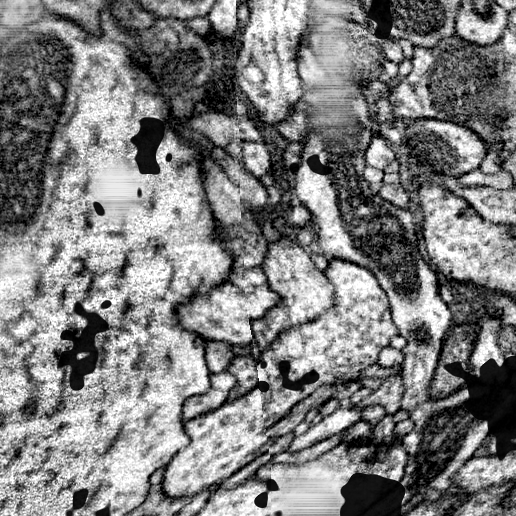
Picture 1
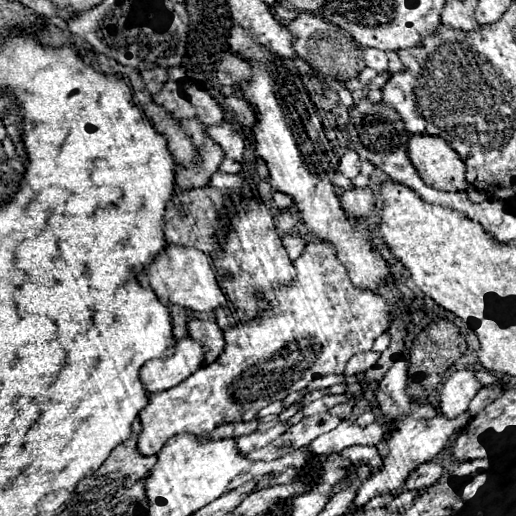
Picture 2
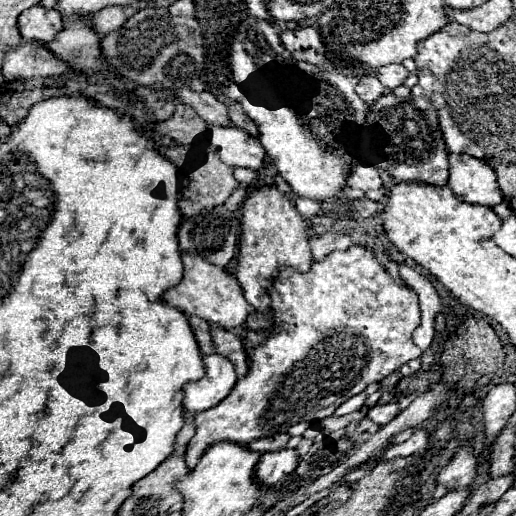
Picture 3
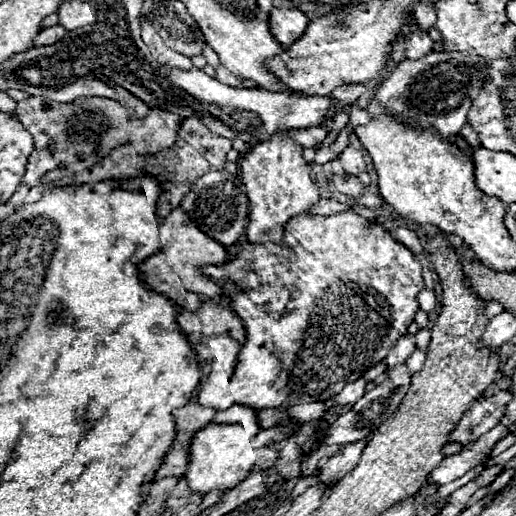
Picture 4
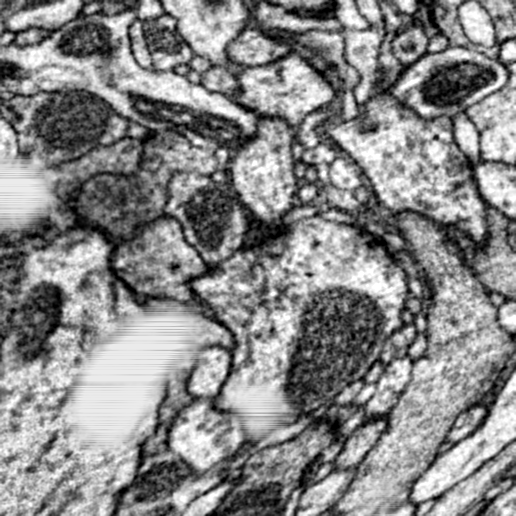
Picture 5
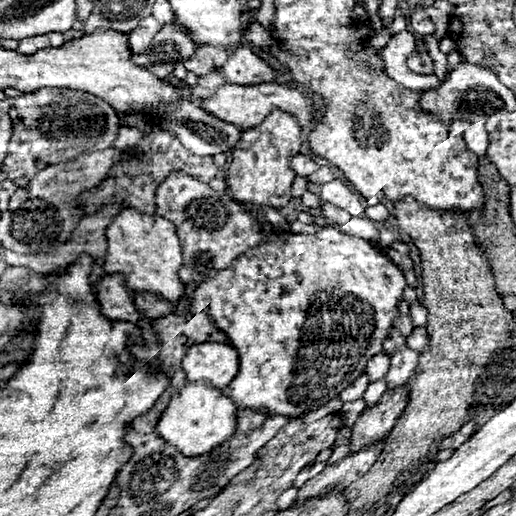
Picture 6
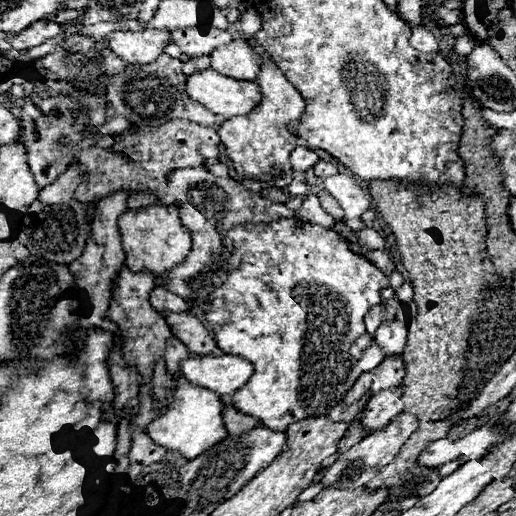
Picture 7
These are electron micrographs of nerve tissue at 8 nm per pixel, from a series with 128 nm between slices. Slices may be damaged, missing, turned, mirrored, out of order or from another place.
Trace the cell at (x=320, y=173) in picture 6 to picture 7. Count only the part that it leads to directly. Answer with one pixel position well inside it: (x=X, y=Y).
(x=323, y=169)

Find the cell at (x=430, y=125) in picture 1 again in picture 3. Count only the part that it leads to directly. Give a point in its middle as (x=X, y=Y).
(x=472, y=181)

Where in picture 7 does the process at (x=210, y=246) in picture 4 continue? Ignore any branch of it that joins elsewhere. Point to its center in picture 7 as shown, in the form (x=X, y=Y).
(x=153, y=238)

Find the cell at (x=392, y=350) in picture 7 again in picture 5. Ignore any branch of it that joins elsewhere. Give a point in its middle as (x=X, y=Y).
(x=396, y=375)

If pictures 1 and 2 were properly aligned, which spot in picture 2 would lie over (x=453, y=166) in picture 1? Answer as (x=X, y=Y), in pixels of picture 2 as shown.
(x=429, y=172)

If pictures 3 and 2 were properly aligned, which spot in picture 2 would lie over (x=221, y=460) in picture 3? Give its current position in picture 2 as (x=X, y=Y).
(x=182, y=441)

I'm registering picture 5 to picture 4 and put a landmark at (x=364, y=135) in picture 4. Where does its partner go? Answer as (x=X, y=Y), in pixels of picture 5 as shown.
(x=353, y=144)

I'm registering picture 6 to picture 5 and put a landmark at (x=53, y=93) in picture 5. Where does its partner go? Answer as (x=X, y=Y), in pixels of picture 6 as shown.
(x=55, y=95)

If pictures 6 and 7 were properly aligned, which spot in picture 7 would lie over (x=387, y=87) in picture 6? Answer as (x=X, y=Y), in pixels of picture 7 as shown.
(x=385, y=73)

